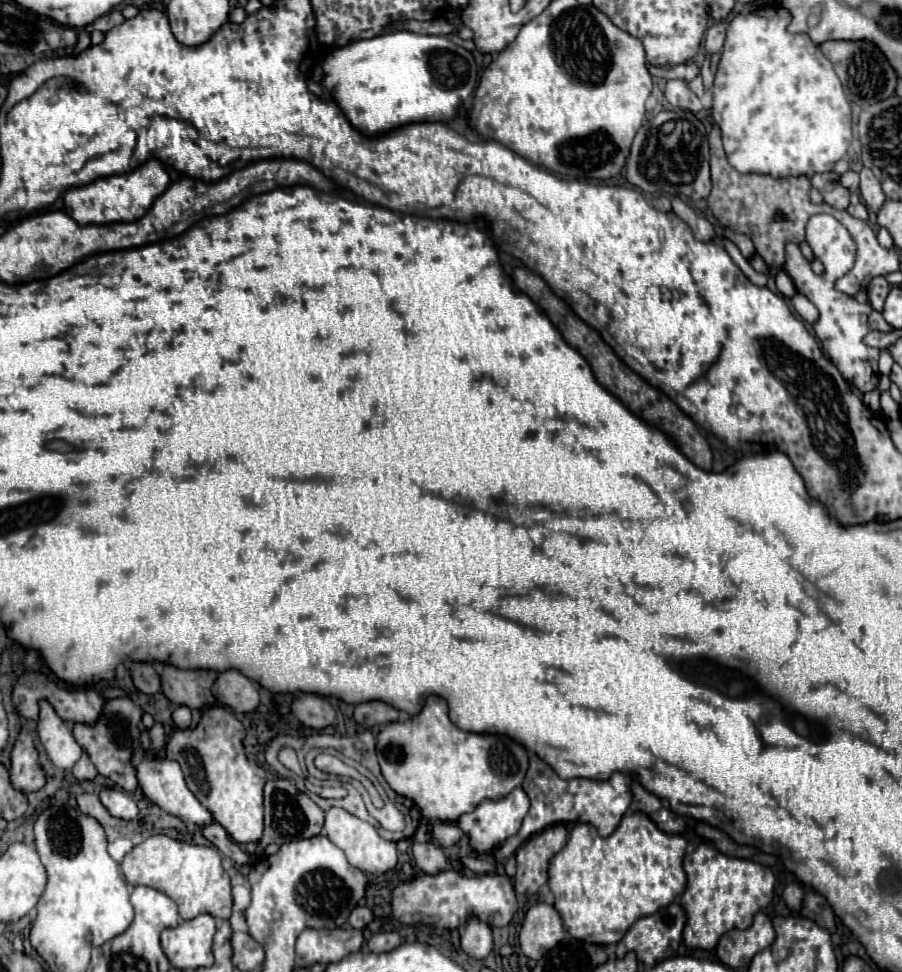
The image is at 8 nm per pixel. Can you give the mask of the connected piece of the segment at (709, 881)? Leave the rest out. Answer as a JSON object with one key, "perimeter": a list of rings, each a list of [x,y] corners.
{"perimeter":[[[700,844],[692,852],[690,860],[684,864],[684,872],[688,884],[682,894],[682,908],[688,916],[684,928],[684,944],[688,948],[716,948],[722,934],[734,928],[748,928],[754,914],[766,908],[774,896],[774,874],[770,868],[752,860],[724,856],[710,844]]]}

